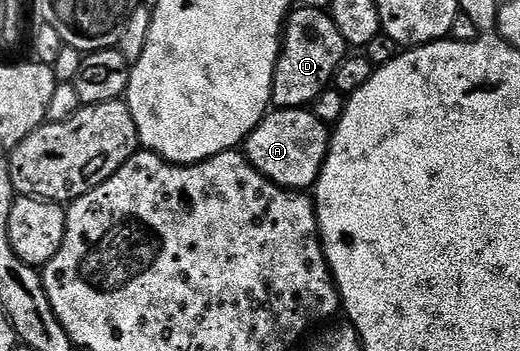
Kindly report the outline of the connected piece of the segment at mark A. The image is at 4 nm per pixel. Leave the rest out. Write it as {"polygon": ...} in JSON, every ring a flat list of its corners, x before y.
{"polygon":[[310,108,275,109,268,112,262,123,245,142,247,162,265,179,288,191,307,191,319,178,321,167,331,145,329,127,311,113]]}

